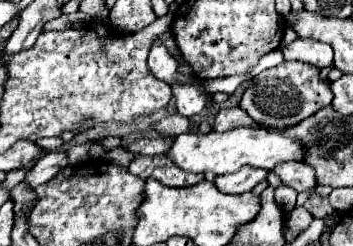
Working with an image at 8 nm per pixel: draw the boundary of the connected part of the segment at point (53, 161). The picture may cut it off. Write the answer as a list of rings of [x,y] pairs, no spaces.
[[[44,153],[26,173],[24,183],[34,189],[46,181],[50,181],[62,167],[68,165],[68,159],[64,153]]]

